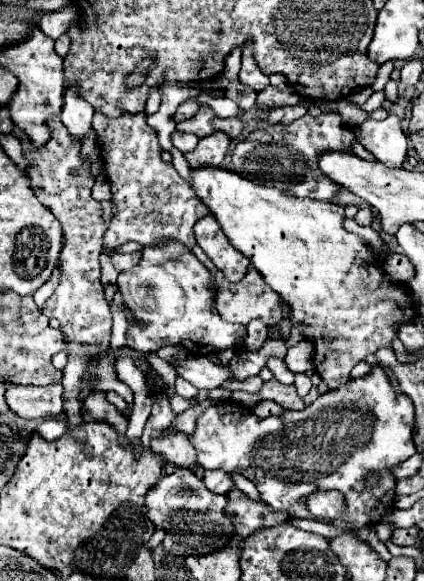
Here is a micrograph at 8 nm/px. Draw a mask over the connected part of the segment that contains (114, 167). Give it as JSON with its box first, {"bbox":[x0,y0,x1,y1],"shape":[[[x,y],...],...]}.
{"bbox":[92,112,210,250],"shape":[[[146,112],[122,114],[114,120],[94,114],[92,128],[98,134],[104,174],[112,184],[112,204],[116,208],[116,214],[104,234],[104,246],[106,250],[114,250],[118,244],[126,244],[128,240],[138,244],[156,244],[162,238],[176,238],[188,248],[194,248],[196,238],[192,228],[200,218],[210,214],[210,210],[196,198],[192,186],[180,178],[172,162],[162,160],[156,130],[150,128],[146,120]]]}

